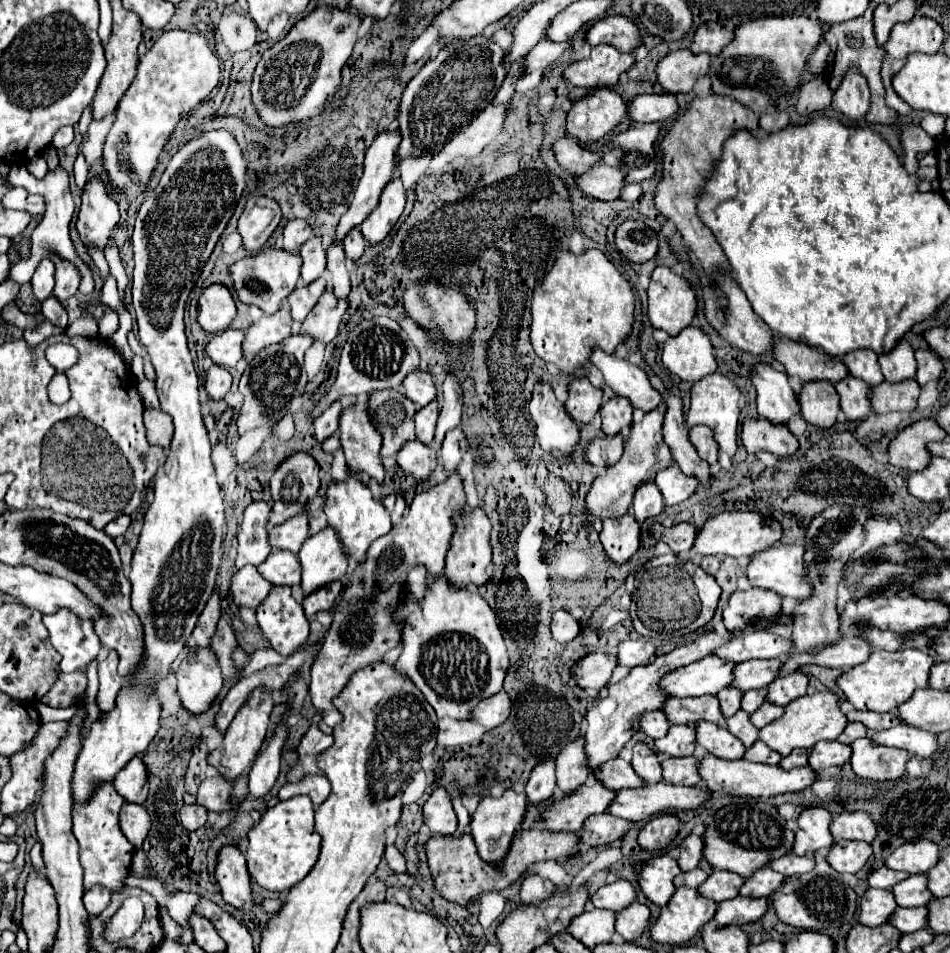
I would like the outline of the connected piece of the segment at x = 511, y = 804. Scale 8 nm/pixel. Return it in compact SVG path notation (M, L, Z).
M505 790L501 798L493 798L493 796L487 796L479 802L477 806L477 812L471 816L471 836L477 844L477 850L479 850L479 856L489 862L489 864L503 864L507 852L509 852L509 846L511 846L511 840L517 832L517 828L521 826L523 818L525 818L525 812L527 812L527 800L525 800L525 794L517 794L513 790Z

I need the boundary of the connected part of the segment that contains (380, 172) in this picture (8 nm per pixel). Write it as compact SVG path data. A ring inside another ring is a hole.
M383 132L383 134L379 134L379 136L373 140L371 148L369 148L367 154L365 154L363 176L361 176L359 186L357 186L357 190L355 190L355 198L353 198L349 210L339 218L337 234L335 234L335 242L337 242L337 244L343 242L343 238L347 236L349 230L361 226L361 222L363 222L363 220L375 210L375 206L379 204L379 196L381 196L385 184L389 182L393 170L395 170L395 148L397 148L397 146L399 146L399 132Z

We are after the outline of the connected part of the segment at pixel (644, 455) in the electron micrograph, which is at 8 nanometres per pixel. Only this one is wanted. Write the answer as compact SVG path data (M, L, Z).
M661 402L655 410L647 412L645 418L639 424L631 426L631 436L627 438L623 458L607 468L605 476L597 476L587 498L585 498L585 512L587 512L587 524L593 526L595 522L601 522L605 518L621 518L629 512L629 506L633 502L633 494L643 486L653 482L655 474L659 470L665 470L675 464L675 458L669 450L669 446L663 440L663 416L667 412L667 406Z

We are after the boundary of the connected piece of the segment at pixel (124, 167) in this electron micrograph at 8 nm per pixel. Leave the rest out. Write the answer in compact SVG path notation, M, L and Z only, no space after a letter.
M169 30L139 56L139 72L117 106L115 122L103 144L103 170L113 192L123 192L129 202L143 196L157 168L159 154L183 116L209 98L219 84L219 58L207 38L187 30Z

